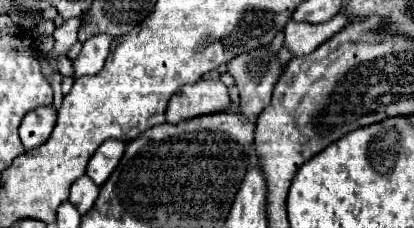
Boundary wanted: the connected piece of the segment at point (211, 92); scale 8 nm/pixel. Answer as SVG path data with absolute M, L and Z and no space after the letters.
M198 80L196 84L182 86L170 98L166 108L166 120L176 124L180 120L226 110L228 104L228 88L220 80Z

